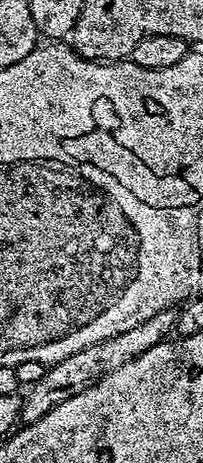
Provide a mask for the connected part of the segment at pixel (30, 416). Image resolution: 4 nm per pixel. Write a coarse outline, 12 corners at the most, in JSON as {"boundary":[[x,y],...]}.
{"boundary":[[163,311],[53,363],[24,399],[38,421],[62,401],[165,342],[178,318]]}

